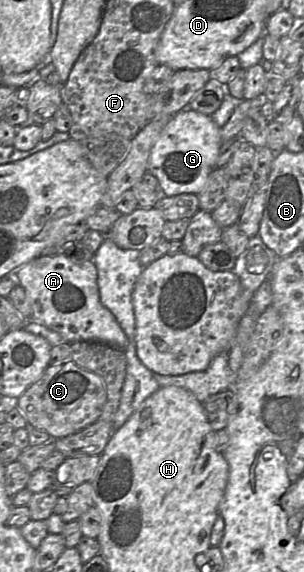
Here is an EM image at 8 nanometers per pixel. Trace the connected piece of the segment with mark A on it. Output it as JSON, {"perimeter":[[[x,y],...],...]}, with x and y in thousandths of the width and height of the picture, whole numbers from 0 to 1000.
{"perimeter":[[[211,444],[132,446],[56,470],[53,495],[86,509],[105,558],[197,584],[217,598],[332,598],[414,608],[414,584],[332,528],[306,455],[240,455]]]}

